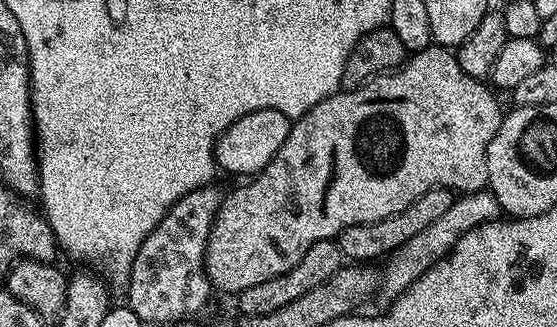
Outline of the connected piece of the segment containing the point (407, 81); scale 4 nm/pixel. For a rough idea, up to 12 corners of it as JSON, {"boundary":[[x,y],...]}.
{"boundary":[[430,44],[227,192],[215,290],[488,185],[495,90]]}

